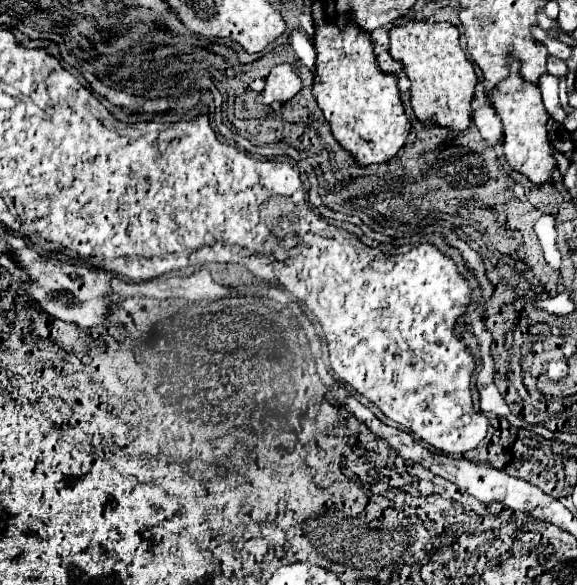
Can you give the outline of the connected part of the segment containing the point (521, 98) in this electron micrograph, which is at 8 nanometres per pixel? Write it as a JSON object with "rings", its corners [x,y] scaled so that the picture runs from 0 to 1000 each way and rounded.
{"rings":[[[884,103],[880,109],[884,109],[884,130],[870,137],[849,164],[853,181],[860,185],[860,195],[870,202],[870,212],[873,212],[877,274],[894,294],[908,297],[919,311],[939,318],[957,308],[957,294],[964,291],[964,270],[960,270],[960,256],[957,256],[950,219],[946,219],[953,198],[939,178],[936,154],[925,144],[901,133],[898,126],[901,109],[891,103]]]}

